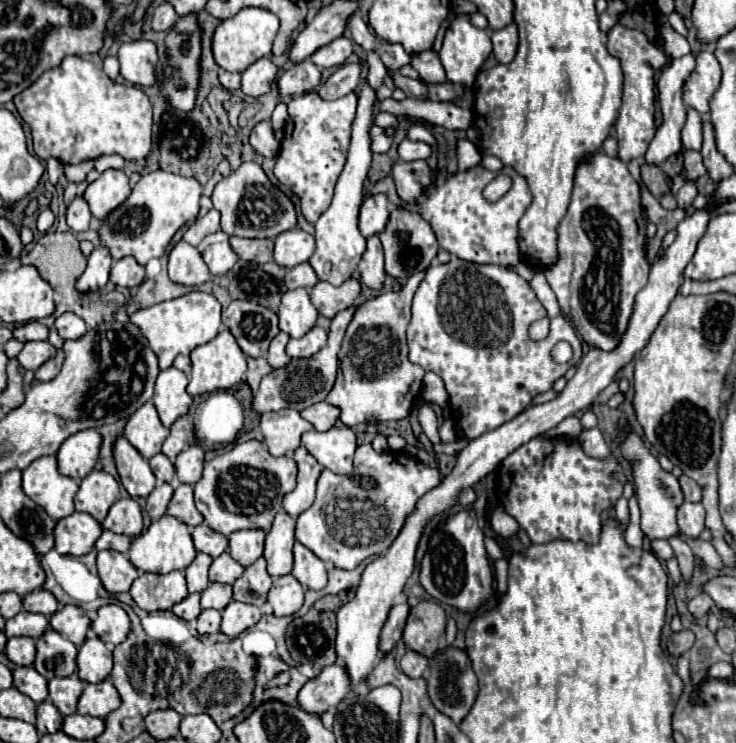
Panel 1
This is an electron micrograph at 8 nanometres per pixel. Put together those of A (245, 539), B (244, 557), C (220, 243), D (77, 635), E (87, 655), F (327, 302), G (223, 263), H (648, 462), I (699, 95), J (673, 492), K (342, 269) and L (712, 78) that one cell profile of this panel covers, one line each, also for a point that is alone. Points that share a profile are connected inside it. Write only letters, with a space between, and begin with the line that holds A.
A B
C G
D
E
F
H J
I L
K

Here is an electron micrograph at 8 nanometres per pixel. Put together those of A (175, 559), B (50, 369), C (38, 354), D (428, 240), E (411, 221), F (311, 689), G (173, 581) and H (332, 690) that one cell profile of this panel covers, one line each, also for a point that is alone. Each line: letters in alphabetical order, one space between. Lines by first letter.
A
B
C
D E
F H
G

